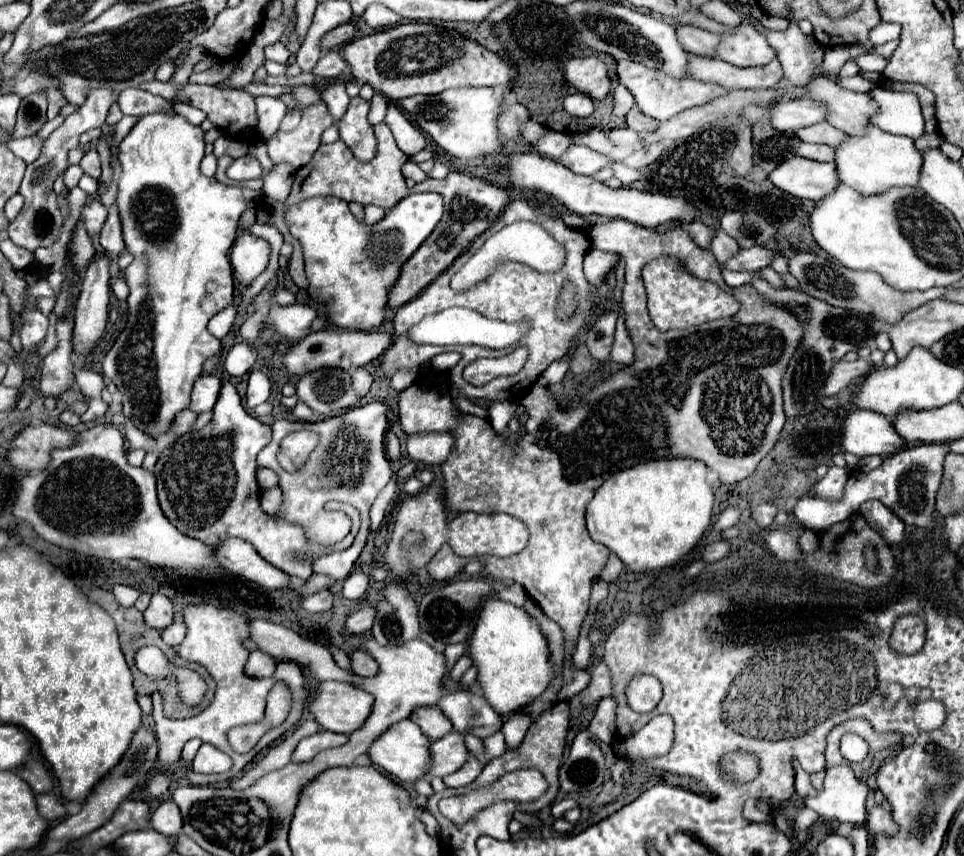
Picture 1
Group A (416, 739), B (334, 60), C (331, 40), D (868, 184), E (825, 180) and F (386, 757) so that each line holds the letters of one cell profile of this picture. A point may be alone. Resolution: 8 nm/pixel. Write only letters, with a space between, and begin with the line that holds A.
A F
B
C
D
E

